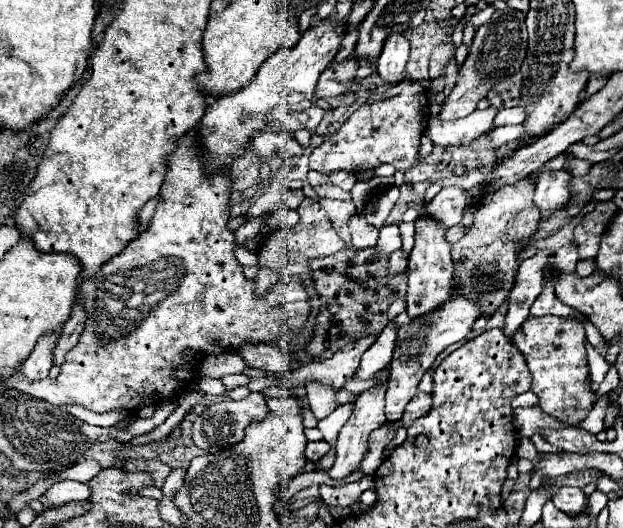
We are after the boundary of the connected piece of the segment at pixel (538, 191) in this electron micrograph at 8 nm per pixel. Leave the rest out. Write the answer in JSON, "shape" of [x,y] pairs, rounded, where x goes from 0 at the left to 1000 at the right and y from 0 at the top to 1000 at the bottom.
{"shape":[[[872,322],[865,333],[865,345],[859,352],[859,390],[868,402],[868,413],[878,413],[891,405],[894,398],[904,398],[920,367],[913,360],[917,333],[907,322]]]}

